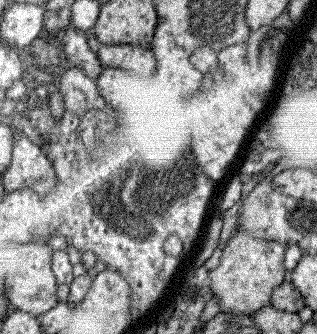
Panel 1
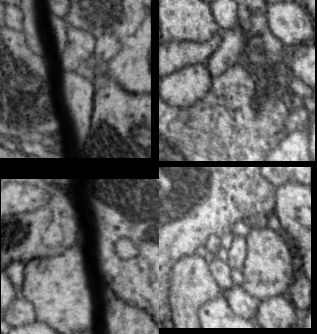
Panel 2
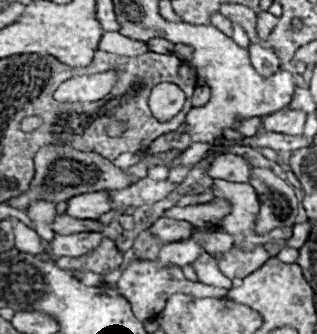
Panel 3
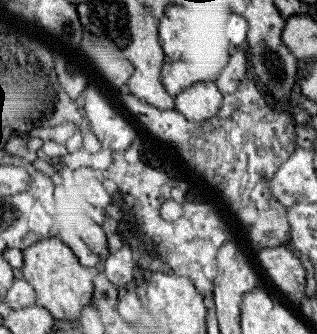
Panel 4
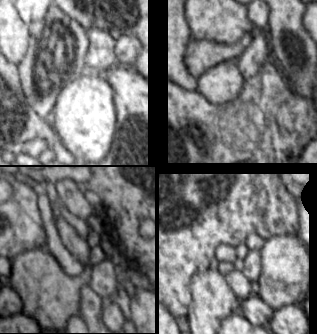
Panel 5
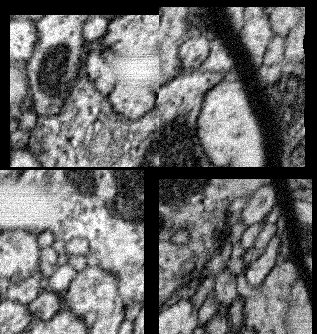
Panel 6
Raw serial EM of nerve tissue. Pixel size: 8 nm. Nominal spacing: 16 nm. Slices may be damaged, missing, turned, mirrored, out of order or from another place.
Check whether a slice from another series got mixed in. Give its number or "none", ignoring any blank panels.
3

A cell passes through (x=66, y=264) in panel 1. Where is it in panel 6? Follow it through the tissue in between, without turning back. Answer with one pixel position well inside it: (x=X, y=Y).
(x=48, y=258)

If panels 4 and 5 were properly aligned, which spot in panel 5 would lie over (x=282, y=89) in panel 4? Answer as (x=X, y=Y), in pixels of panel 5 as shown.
(x=302, y=73)

